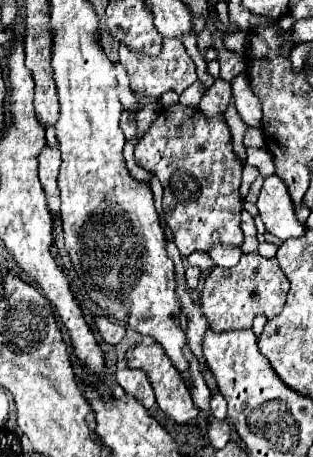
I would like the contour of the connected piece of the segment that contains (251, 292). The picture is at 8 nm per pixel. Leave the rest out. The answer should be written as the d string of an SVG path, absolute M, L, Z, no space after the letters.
M258 253L242 255L240 263L232 269L214 267L202 289L202 311L214 331L232 331L232 329L250 329L258 313L264 313L268 319L276 317L286 305L286 293L290 283L282 273L276 257L266 259Z

